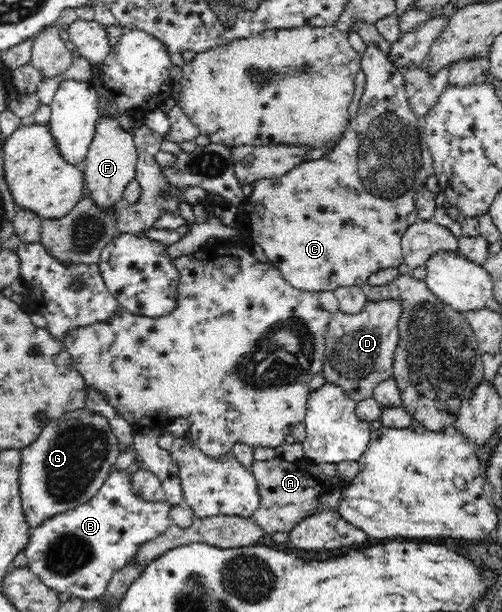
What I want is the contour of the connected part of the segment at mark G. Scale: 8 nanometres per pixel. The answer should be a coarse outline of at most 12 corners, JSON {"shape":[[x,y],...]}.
{"shape":[[104,414],[47,422],[20,450],[31,528],[93,499],[120,453]]}

